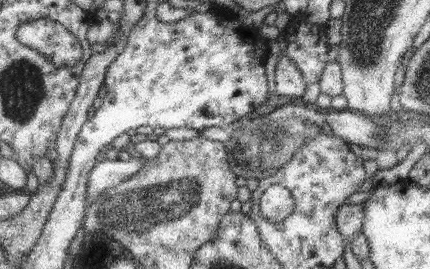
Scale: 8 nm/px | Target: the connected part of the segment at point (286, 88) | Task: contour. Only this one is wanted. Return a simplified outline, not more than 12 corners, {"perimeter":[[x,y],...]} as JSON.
{"perimeter":[[287,55],[275,68],[274,93],[297,99],[305,93],[302,71]]}

